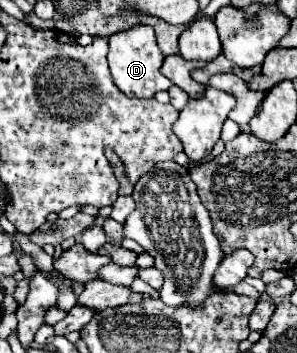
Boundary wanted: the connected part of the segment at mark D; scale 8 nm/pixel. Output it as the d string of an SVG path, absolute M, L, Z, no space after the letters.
M147 25L143 27L133 27L121 33L115 33L109 37L109 69L113 83L121 93L127 97L137 97L137 99L151 99L159 91L167 91L173 83L161 75L161 65L163 65L163 53L157 45L153 29Z

